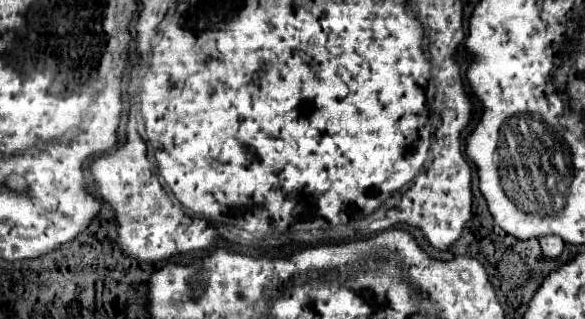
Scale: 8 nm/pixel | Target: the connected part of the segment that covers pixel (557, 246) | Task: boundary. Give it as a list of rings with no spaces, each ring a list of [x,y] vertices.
[[[545,236],[539,240],[541,242],[541,250],[543,250],[543,256],[549,258],[549,260],[557,260],[565,248],[565,244],[561,242],[561,238],[557,236]]]

